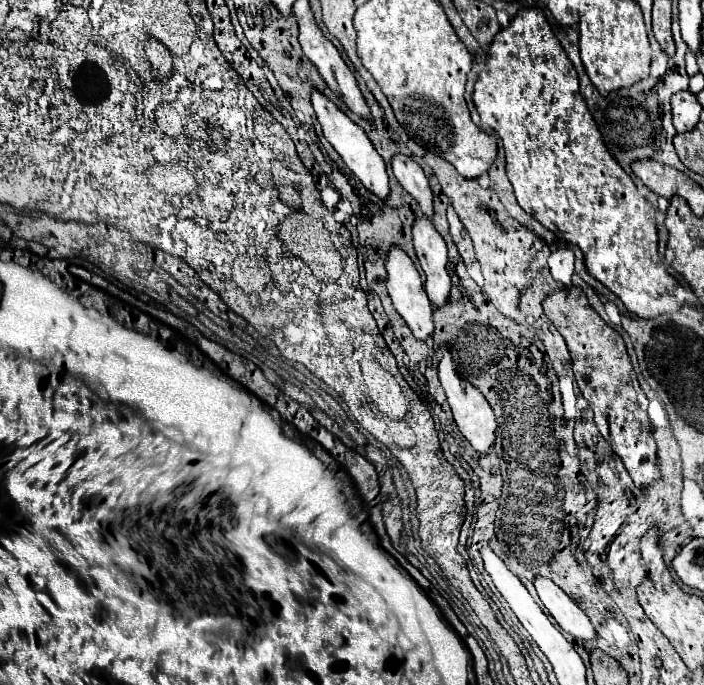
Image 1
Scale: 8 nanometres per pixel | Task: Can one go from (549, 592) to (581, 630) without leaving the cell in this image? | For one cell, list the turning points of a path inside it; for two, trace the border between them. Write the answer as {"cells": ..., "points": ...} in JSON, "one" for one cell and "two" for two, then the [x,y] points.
{"cells":"one","points":[[568,611]]}

